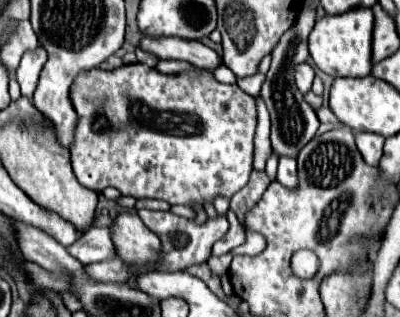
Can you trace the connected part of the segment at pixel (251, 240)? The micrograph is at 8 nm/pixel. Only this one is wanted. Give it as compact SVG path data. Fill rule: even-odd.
M246 229L246 241L243 245L236 247L231 251L234 256L235 253L247 253L248 255L257 255L261 253L266 247L264 237L257 232Z

